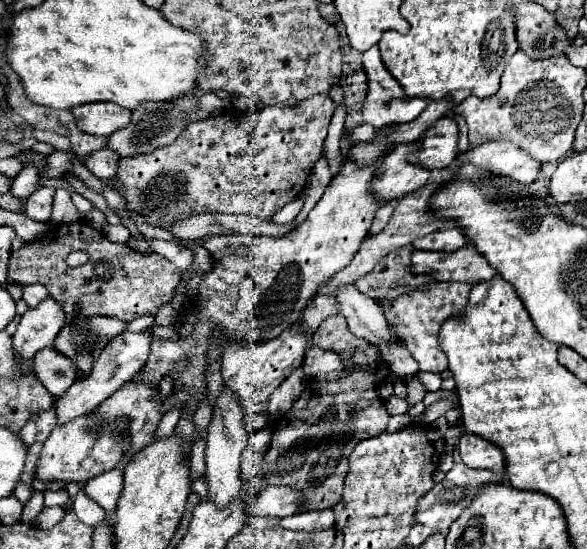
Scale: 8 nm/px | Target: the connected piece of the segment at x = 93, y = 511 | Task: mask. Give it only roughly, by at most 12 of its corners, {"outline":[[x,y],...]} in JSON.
{"outline":[[83,491],[75,497],[73,511],[79,521],[97,527],[107,521],[107,511],[87,501]]}

